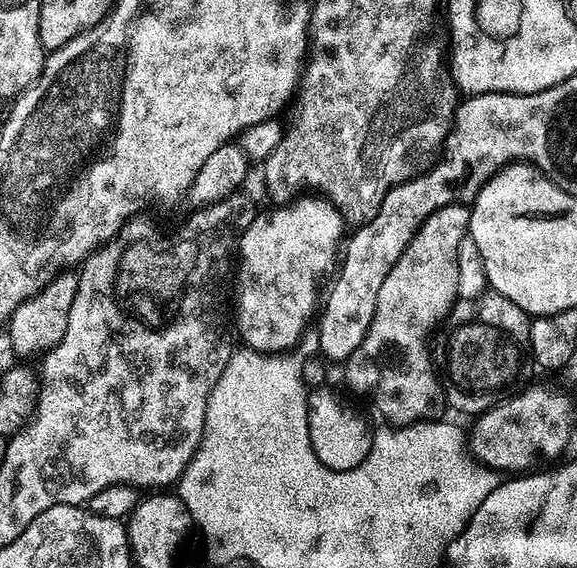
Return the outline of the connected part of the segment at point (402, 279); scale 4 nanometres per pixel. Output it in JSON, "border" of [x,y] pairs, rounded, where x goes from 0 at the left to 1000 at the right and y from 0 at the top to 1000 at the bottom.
{"border":[[[783,356],[750,373],[730,394],[730,401],[709,423],[702,444],[695,444],[695,458],[681,465],[674,486],[667,486],[667,500],[660,500],[655,516],[653,542],[646,556],[646,570],[608,629],[600,632],[601,673],[631,702],[650,692],[657,715],[678,736],[690,738],[690,752],[709,743],[738,738],[740,729],[754,715],[754,706],[764,701],[764,673],[754,667],[754,651],[747,646],[747,630],[740,625],[740,593],[747,579],[761,565],[780,555],[783,539],[795,525],[792,514],[792,430],[811,417],[816,403],[816,363]]]}

